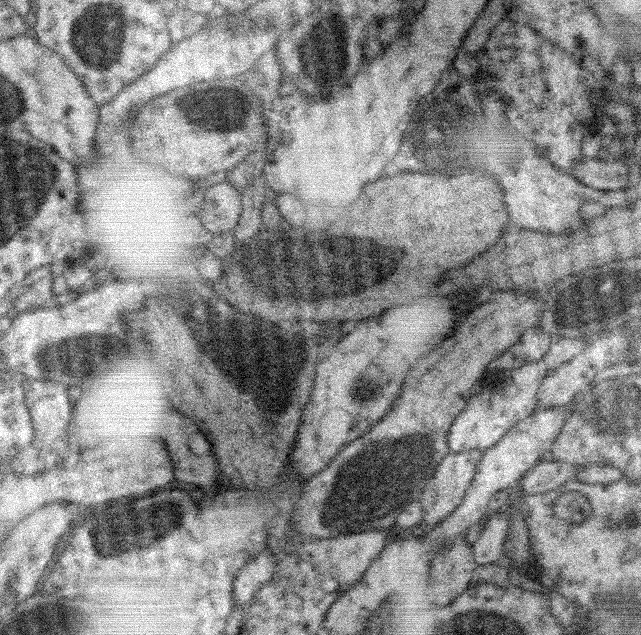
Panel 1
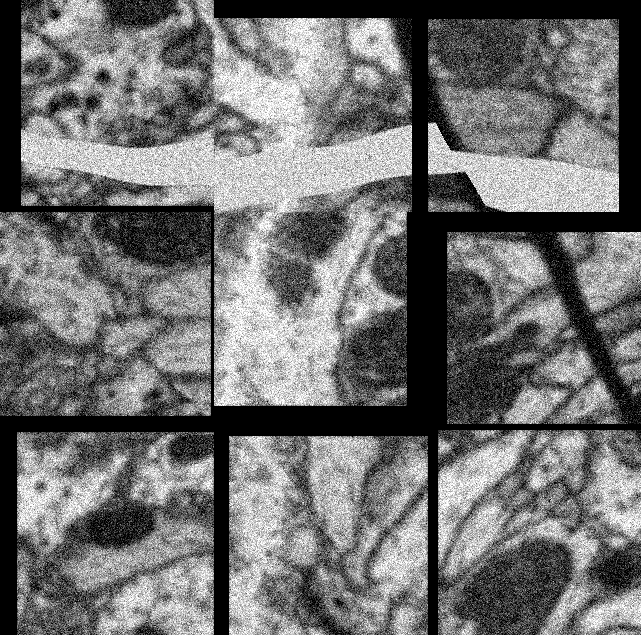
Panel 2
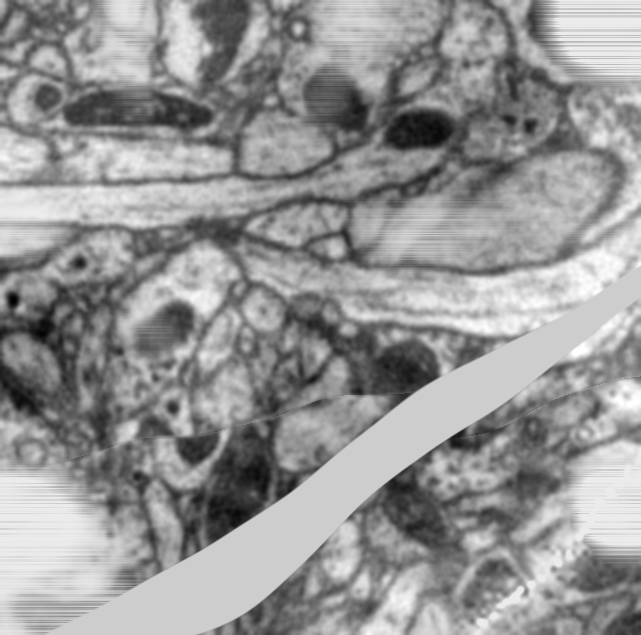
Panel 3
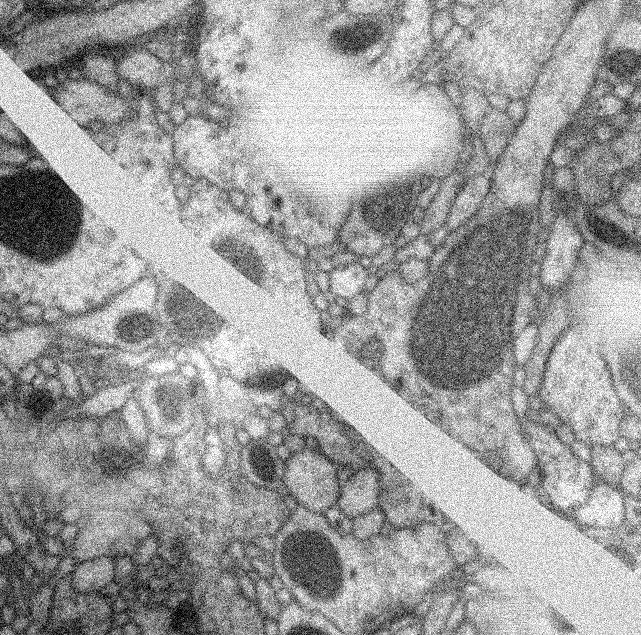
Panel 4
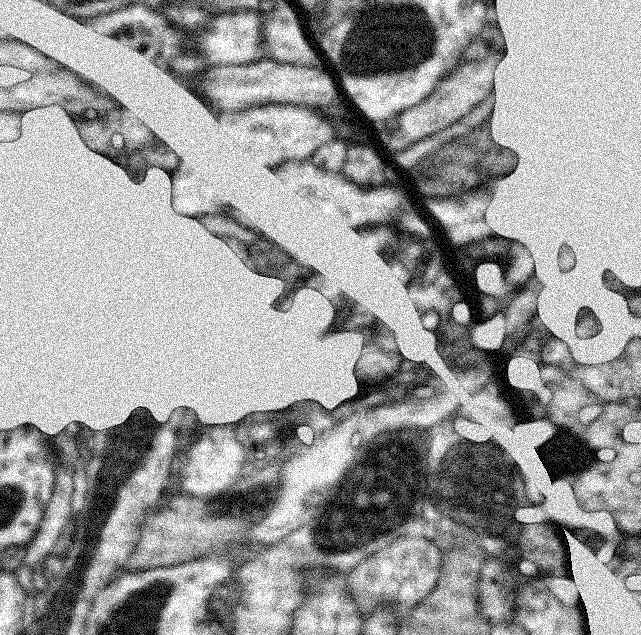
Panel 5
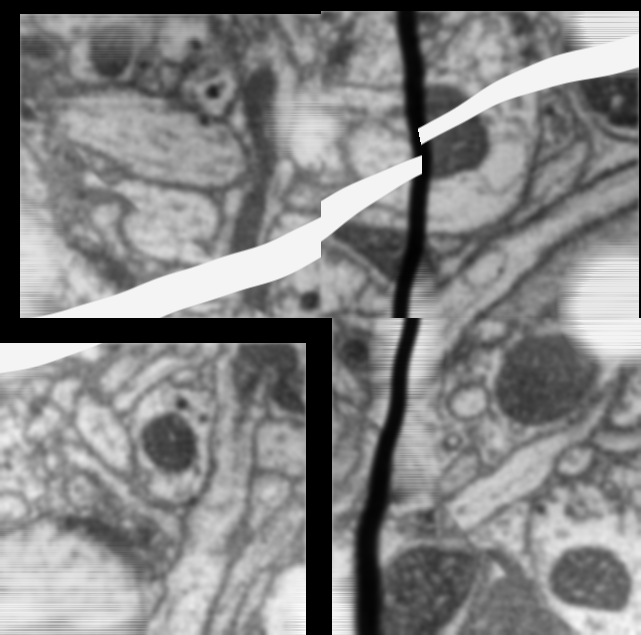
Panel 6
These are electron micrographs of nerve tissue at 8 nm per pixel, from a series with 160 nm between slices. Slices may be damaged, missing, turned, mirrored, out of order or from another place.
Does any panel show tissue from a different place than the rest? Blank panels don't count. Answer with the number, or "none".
4

